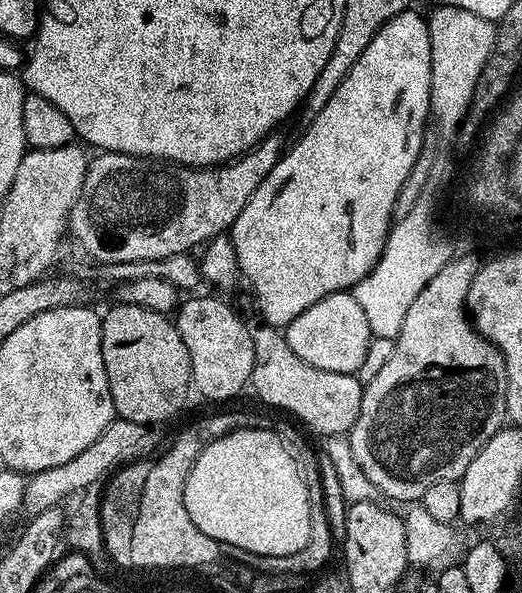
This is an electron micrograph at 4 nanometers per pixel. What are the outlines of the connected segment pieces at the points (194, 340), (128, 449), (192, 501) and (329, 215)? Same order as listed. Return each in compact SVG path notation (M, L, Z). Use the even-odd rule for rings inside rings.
M192 296L181 303L174 313L174 323L178 334L182 334L182 342L186 342L186 350L190 354L190 370L192 371L192 388L200 391L208 400L228 400L239 394L243 388L249 387L254 370L253 329L244 325L244 320L224 300L216 296Z
M113 418L110 426L106 426L102 435L90 442L90 446L86 446L78 458L70 458L70 462L62 462L62 466L50 466L50 470L34 472L27 477L23 511L28 512L29 517L37 516L47 508L61 507L65 503L63 500L71 501L77 494L84 492L86 486L100 484L113 470L144 454L152 444L152 432L149 425Z
M272 428L238 430L210 442L210 446L198 454L198 462L194 462L186 478L184 505L190 514L190 522L194 522L202 534L210 534L210 538L217 540L221 546L238 546L241 552L285 556L302 550L310 538L307 479Z
M416 10L400 12L390 22L386 22L370 38L370 46L362 50L362 58L350 66L350 74L334 90L334 98L326 102L322 111L310 121L308 129L304 132L304 137L296 145L289 147L281 156L280 161L266 174L266 178L250 194L250 202L242 206L242 214L232 223L230 235L234 242L236 257L240 263L240 275L245 281L252 283L252 292L256 295L256 304L260 307L260 312L265 316L267 323L271 327L284 330L292 319L302 314L314 302L326 298L335 292L346 292L355 289L359 280L364 280L372 272L373 266L380 261L380 256L384 252L384 244L388 241L389 231L394 223L394 213L396 211L396 199L400 193L400 188L406 182L414 162L420 157L420 147L424 144L426 129L424 123L430 120L430 74L432 73L432 51L430 50L430 34L428 33L428 22L423 15L419 16Z

